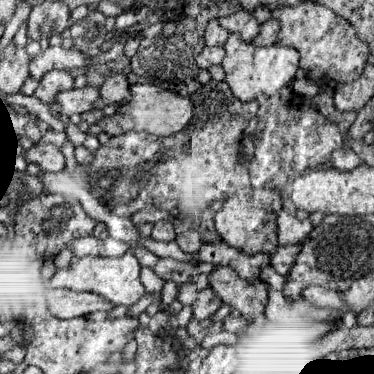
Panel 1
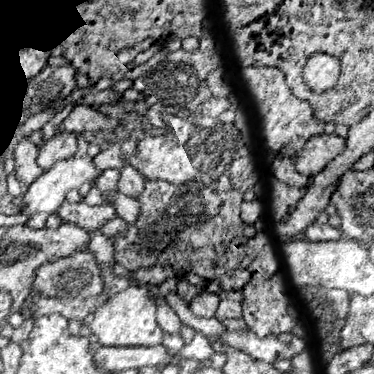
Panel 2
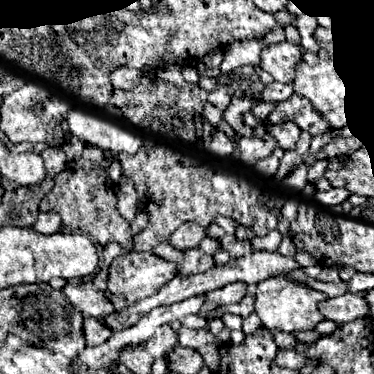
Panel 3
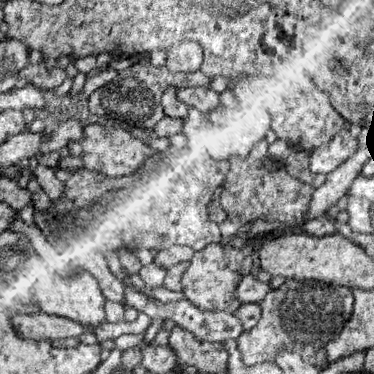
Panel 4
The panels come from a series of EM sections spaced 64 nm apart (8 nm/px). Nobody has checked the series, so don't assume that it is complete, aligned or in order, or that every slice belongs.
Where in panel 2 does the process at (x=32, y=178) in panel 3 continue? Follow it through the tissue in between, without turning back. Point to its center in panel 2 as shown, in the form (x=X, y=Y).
(x=322, y=149)

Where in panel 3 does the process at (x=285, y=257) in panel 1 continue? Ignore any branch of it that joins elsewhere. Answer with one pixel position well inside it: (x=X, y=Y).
(x=95, y=333)

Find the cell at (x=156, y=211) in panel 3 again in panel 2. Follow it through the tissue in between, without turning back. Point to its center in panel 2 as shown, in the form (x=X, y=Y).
(x=210, y=226)

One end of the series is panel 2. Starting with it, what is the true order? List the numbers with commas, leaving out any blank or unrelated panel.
2, 4, 1, 3

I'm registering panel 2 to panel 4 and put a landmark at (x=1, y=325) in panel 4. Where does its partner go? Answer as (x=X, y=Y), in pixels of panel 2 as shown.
(x=48, y=365)

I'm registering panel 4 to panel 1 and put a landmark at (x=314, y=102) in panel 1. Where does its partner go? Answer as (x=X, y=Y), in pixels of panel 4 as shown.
(x=285, y=165)

